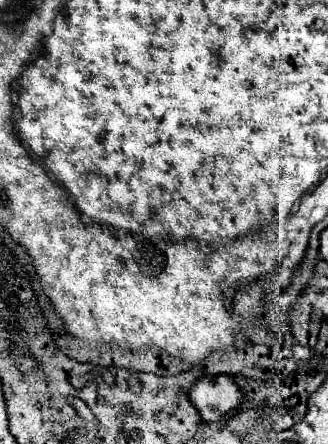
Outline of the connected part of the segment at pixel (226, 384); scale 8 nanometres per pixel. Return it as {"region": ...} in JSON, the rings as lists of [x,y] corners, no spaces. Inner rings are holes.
{"region":[[[218,374],[218,376],[204,376],[196,382],[196,386],[190,390],[190,400],[198,408],[204,422],[220,422],[222,416],[230,410],[234,410],[242,402],[242,390],[236,384],[236,376]]]}

